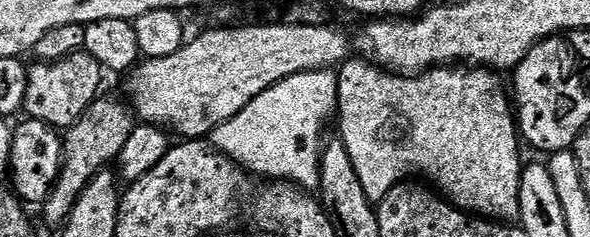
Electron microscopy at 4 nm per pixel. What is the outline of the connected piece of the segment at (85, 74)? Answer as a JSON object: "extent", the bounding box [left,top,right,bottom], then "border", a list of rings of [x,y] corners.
{"extent":[25,52,105,128],"border":[[[80,52],[56,62],[39,60],[35,64],[36,66],[32,65],[29,70],[31,83],[27,89],[27,105],[25,110],[30,117],[35,118],[38,122],[45,122],[52,128],[60,128],[59,126],[70,128],[74,126],[82,118],[84,112],[104,93],[103,74],[105,75],[105,68],[92,54]]]}

